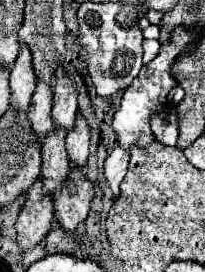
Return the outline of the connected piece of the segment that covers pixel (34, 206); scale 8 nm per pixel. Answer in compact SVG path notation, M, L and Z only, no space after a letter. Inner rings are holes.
M41 177L37 183L31 185L27 191L25 205L17 219L17 243L23 251L39 245L45 241L45 233L51 229L55 215L53 215L53 201L51 195L43 191Z

